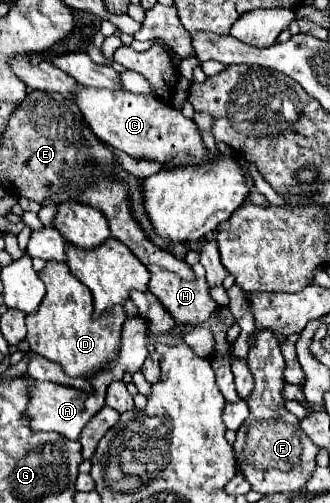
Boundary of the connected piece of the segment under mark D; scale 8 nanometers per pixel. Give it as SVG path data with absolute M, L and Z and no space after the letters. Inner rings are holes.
M46 263L40 271L40 279L46 285L46 295L38 311L26 315L28 335L26 341L30 349L58 365L70 377L92 379L106 367L118 361L120 333L126 321L124 307L114 307L98 319L92 319L92 295L86 285L82 285L64 263Z

